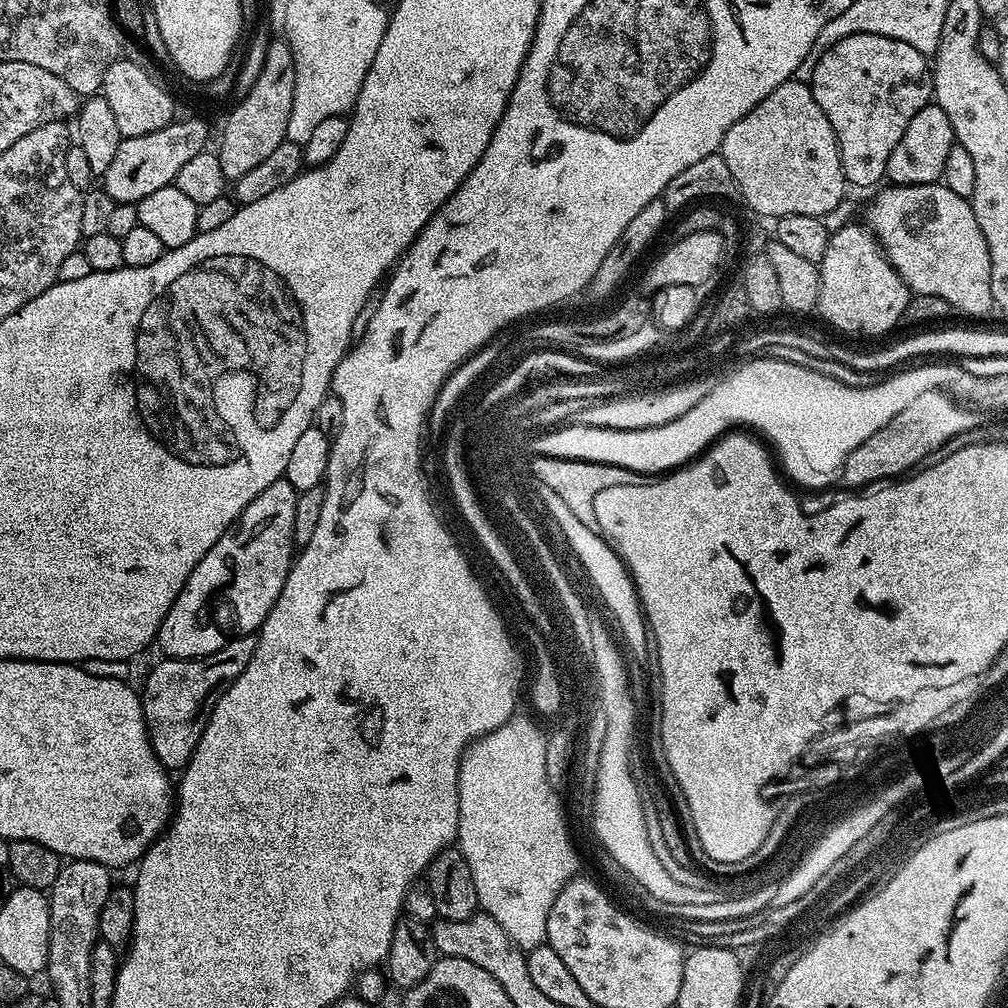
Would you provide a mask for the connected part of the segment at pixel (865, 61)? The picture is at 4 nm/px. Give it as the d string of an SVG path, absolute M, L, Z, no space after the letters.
M850 34L821 52L812 71L810 87L814 102L822 106L822 114L826 114L836 135L844 179L856 188L875 189L881 183L879 180L887 177L890 153L898 146L906 126L910 126L910 118L933 99L932 73L926 57L907 42L898 42L882 34Z

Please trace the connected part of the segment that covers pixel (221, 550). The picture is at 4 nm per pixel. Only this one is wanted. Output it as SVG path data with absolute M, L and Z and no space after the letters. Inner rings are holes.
M286 479L275 480L246 510L242 510L240 519L228 531L210 546L206 558L194 566L190 578L186 578L186 586L178 594L174 606L166 614L158 633L158 645L165 657L174 660L193 660L196 656L209 656L229 640L238 636L255 633L262 626L266 614L278 602L278 594L282 594L282 586L286 582L288 572L294 559L294 506L298 493Z

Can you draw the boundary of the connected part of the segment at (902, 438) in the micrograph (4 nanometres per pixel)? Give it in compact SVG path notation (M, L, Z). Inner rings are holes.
M943 390L921 396L916 404L906 406L902 414L882 426L882 430L870 434L870 438L866 438L862 446L858 446L848 455L842 469L842 484L845 484L848 490L860 490L877 482L888 482L911 473L928 460L929 454L942 450L951 439L957 438L958 434L966 434L981 427L982 421L971 414L976 415Z

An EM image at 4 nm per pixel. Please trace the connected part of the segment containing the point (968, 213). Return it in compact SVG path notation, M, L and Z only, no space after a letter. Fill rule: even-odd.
M942 182L887 187L875 193L866 227L880 241L885 258L898 270L908 289L918 296L946 298L953 310L968 316L993 311L990 250L971 203Z

